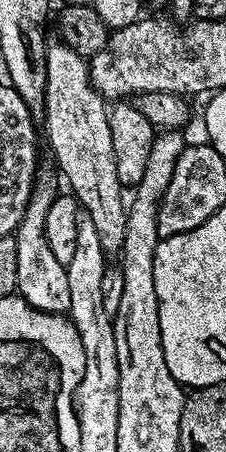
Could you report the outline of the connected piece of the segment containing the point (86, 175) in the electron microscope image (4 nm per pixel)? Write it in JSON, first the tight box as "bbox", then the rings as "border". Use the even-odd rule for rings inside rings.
{"bbox":[40,41,128,257],"border":[[[61,41],[51,42],[49,46],[47,46],[46,48],[46,84],[44,85],[44,101],[42,102],[42,110],[40,112],[40,115],[41,115],[41,118],[42,117],[46,118],[46,135],[44,131],[45,142],[46,142],[46,139],[48,142],[50,142],[50,151],[52,154],[54,154],[55,161],[58,162],[59,168],[57,167],[57,170],[60,172],[60,175],[61,175],[60,170],[62,170],[62,175],[64,178],[66,178],[67,185],[70,186],[70,187],[67,187],[69,194],[73,195],[74,198],[78,200],[79,208],[81,208],[81,210],[85,213],[85,215],[87,215],[88,217],[92,217],[92,225],[96,225],[96,234],[100,236],[100,245],[101,247],[103,247],[104,253],[108,257],[110,257],[110,256],[113,256],[115,253],[121,252],[122,246],[124,245],[124,233],[126,232],[126,213],[127,213],[128,207],[127,207],[127,204],[124,202],[124,199],[122,203],[122,194],[124,194],[124,188],[121,181],[119,181],[118,179],[118,174],[116,173],[116,157],[112,153],[112,129],[110,128],[110,112],[108,110],[108,103],[107,103],[107,100],[103,99],[102,96],[98,94],[98,90],[96,90],[95,87],[92,86],[90,83],[90,69],[89,69],[87,60],[83,58],[83,56],[77,55],[72,49],[68,49],[66,46],[62,44]]]}

